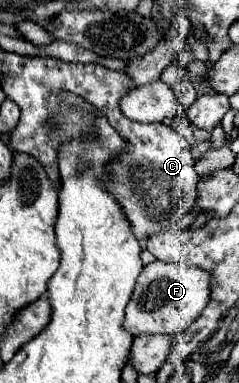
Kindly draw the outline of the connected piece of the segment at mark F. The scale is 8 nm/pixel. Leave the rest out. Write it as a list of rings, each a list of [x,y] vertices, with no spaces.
[[[155,261],[147,265],[137,279],[131,303],[125,309],[125,329],[129,329],[133,335],[177,335],[181,333],[181,329],[187,329],[207,307],[211,287],[211,273],[207,273],[205,269],[197,269],[197,265],[173,265]]]

